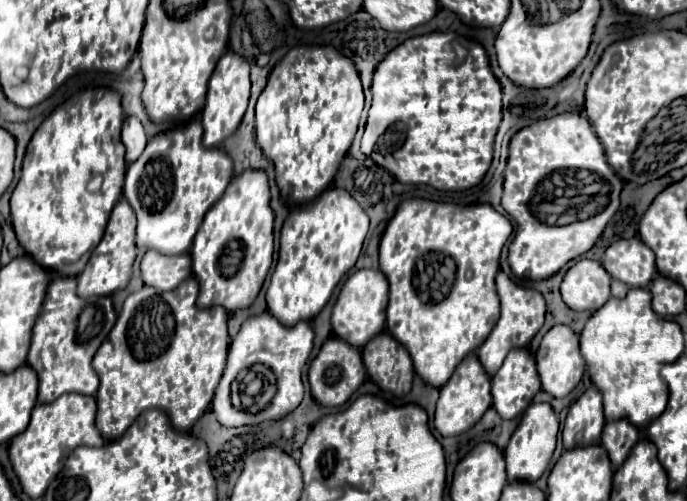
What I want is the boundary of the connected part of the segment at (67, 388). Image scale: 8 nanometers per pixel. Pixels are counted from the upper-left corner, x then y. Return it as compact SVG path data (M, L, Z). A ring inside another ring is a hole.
M56 277L48 285L46 299L32 329L28 365L38 373L38 403L52 403L64 393L94 395L98 391L98 375L92 369L92 357L100 343L108 337L116 323L112 299L82 299L76 293L76 277Z

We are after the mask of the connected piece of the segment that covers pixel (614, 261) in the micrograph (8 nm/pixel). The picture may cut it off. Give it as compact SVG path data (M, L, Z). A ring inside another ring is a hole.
M638 237L614 241L606 249L602 265L612 279L618 279L630 287L648 287L656 277L654 255Z

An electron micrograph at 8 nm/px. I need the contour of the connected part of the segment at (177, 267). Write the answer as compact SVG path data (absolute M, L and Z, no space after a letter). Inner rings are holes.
M146 251L140 261L142 281L158 291L172 291L192 273L192 259L188 253L162 255L158 251Z

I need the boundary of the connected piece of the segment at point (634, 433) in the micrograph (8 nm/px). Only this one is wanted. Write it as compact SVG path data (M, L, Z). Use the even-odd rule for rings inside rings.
M618 419L604 425L602 447L608 451L614 469L620 467L620 463L624 463L624 459L628 457L628 451L636 445L638 439L640 439L640 433L628 419Z

